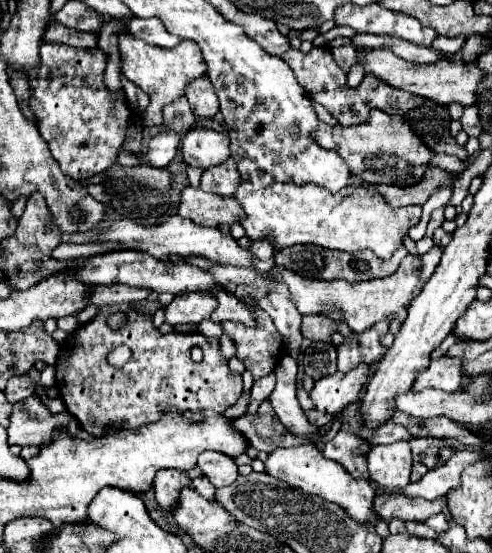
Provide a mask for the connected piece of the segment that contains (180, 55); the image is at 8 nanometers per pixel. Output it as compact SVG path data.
M126 20L124 28L118 36L120 42L120 54L122 54L122 74L132 80L136 86L140 86L148 96L150 103L143 112L142 120L145 126L160 126L163 124L162 109L170 102L176 102L178 98L184 96L186 86L196 80L206 76L206 64L202 62L202 52L198 50L198 44L184 40L176 48L166 50L158 46L150 46L126 32Z

